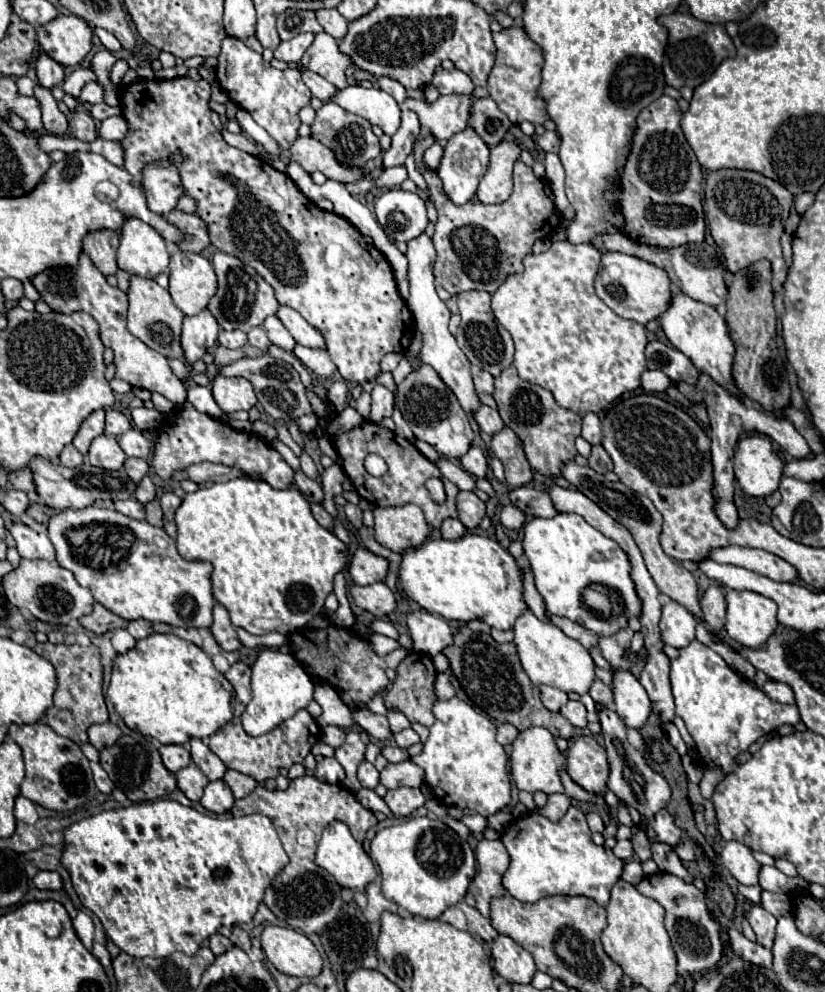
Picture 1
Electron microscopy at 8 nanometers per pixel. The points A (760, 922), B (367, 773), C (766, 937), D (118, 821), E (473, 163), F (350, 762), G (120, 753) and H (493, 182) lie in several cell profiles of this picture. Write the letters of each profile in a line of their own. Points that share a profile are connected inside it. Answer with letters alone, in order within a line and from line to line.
A C
B
D
E
F
G
H

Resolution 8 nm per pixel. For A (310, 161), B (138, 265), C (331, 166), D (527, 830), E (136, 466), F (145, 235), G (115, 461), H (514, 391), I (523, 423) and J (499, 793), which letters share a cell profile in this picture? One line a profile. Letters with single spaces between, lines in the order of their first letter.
A C
B F
D
E
G
H I
J

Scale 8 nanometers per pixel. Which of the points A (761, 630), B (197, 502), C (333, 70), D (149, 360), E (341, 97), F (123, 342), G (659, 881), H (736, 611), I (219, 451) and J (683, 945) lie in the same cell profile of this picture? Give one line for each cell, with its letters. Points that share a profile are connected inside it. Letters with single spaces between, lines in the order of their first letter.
A H
B
C
D F
E
G J
I

